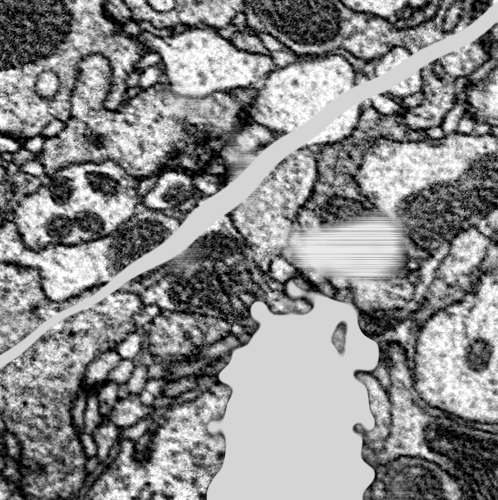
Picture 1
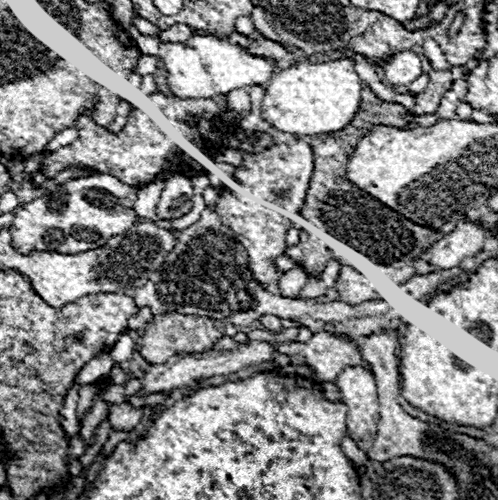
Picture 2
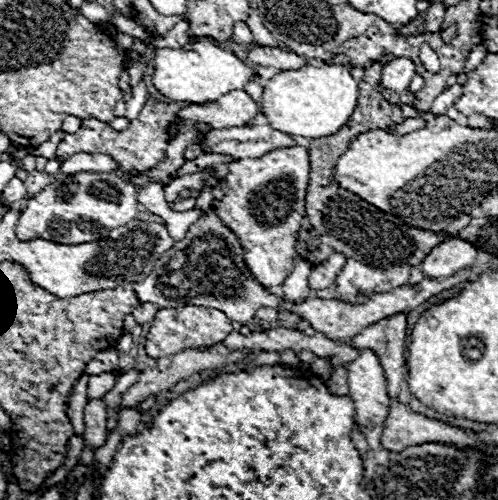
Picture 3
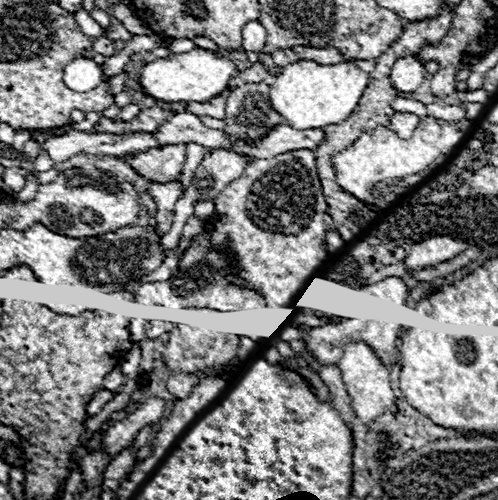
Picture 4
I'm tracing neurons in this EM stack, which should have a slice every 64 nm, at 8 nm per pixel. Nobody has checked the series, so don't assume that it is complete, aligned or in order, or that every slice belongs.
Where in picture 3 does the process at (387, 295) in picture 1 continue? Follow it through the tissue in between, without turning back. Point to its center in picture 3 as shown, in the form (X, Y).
(356, 283)

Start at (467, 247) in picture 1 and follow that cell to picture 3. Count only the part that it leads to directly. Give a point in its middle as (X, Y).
(456, 255)

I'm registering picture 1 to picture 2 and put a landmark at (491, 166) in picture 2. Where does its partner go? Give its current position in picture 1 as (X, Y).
(489, 179)

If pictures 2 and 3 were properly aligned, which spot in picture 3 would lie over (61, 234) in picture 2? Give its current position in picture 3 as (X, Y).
(68, 227)

